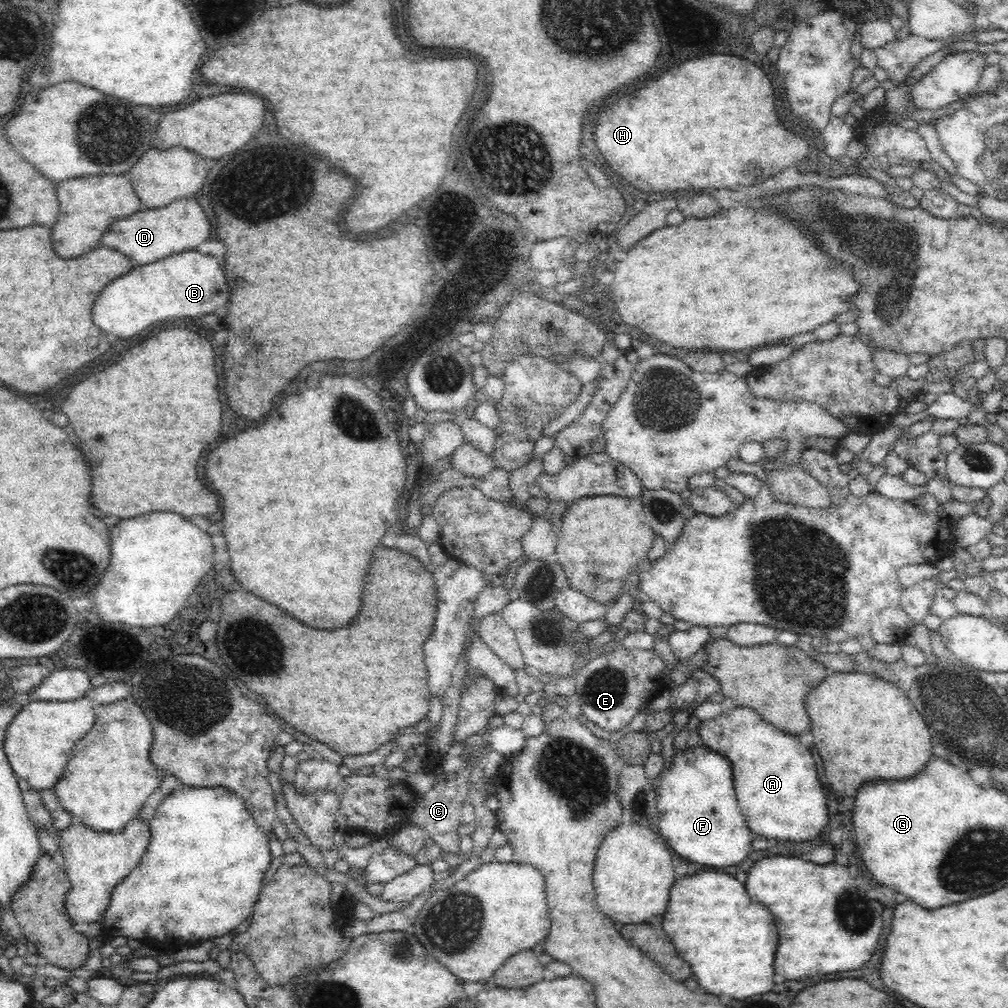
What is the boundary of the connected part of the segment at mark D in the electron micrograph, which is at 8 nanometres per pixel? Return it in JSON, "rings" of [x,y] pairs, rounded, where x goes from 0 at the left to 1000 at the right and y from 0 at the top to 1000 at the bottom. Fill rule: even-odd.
{"rings":[[[183,195],[156,207],[141,206],[141,210],[109,222],[101,232],[100,242],[120,250],[134,263],[142,263],[198,244],[202,238],[206,238],[206,234],[210,234],[208,228],[208,220],[198,202]]]}

